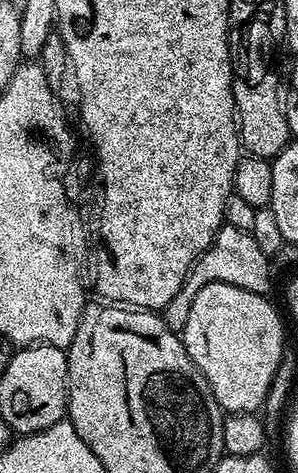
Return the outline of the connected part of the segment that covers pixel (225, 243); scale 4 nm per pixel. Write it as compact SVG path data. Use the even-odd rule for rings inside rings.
M222 225L213 243L189 270L189 275L183 281L179 293L175 293L175 297L171 297L169 304L163 308L165 323L175 332L184 332L187 325L187 313L191 313L191 301L195 301L199 289L203 289L203 285L208 283L226 283L235 285L239 289L247 289L256 295L268 296L270 294L269 263L271 263L270 256L265 255L263 249L259 249L259 245L255 245L250 232Z

